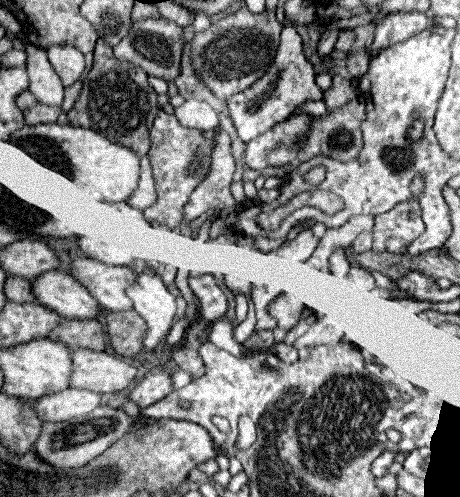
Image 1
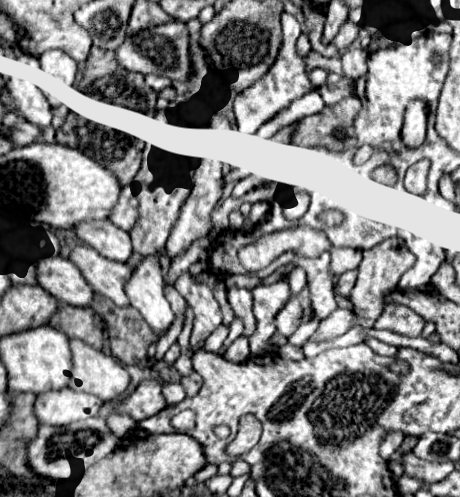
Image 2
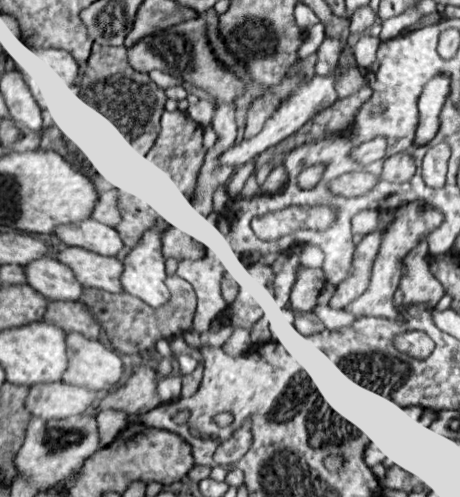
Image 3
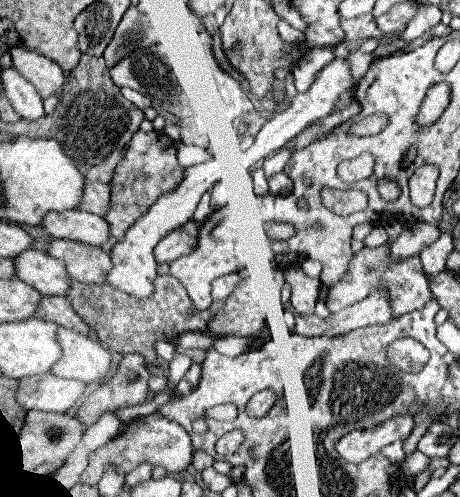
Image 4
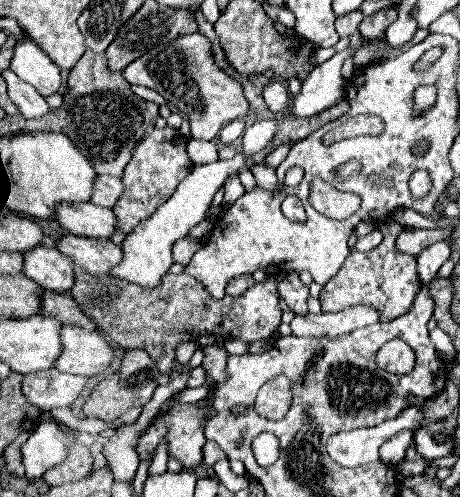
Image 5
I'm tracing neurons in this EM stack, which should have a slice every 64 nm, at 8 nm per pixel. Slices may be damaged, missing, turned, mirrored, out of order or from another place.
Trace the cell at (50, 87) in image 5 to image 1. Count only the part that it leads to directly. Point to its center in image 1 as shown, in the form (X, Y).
(69, 64)

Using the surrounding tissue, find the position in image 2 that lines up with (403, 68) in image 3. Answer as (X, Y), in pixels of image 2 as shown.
(388, 79)

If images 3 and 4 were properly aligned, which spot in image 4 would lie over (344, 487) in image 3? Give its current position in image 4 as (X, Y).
(361, 472)

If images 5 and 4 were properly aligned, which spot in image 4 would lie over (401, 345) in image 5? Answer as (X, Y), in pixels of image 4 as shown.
(408, 343)

